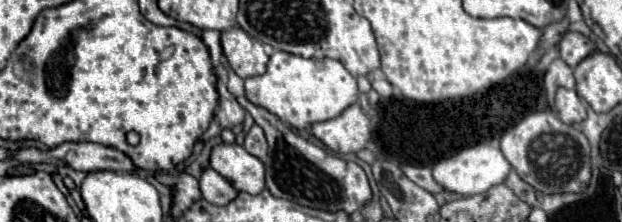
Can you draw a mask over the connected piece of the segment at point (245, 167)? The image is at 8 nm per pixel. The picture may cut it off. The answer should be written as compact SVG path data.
M220 144L212 150L210 166L236 190L260 194L264 188L264 164L238 144Z

